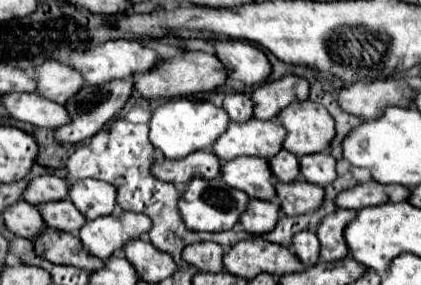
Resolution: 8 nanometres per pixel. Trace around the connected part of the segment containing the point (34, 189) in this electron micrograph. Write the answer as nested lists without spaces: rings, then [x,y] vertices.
[[[39,175],[29,181],[27,189],[23,191],[23,199],[31,205],[43,201],[59,201],[67,199],[67,183],[55,175]]]

